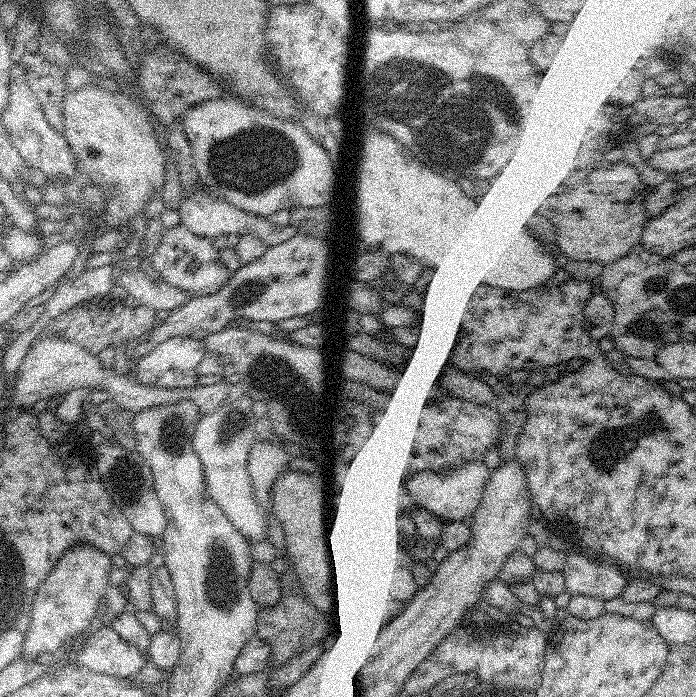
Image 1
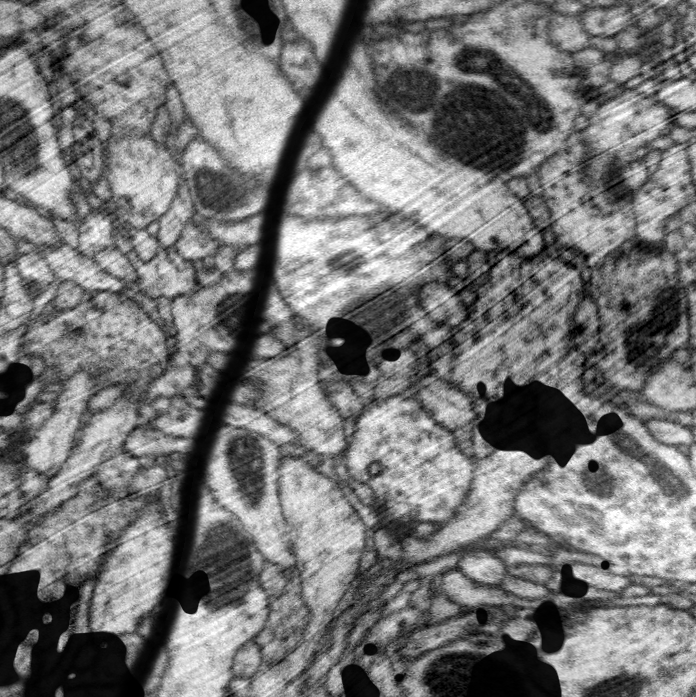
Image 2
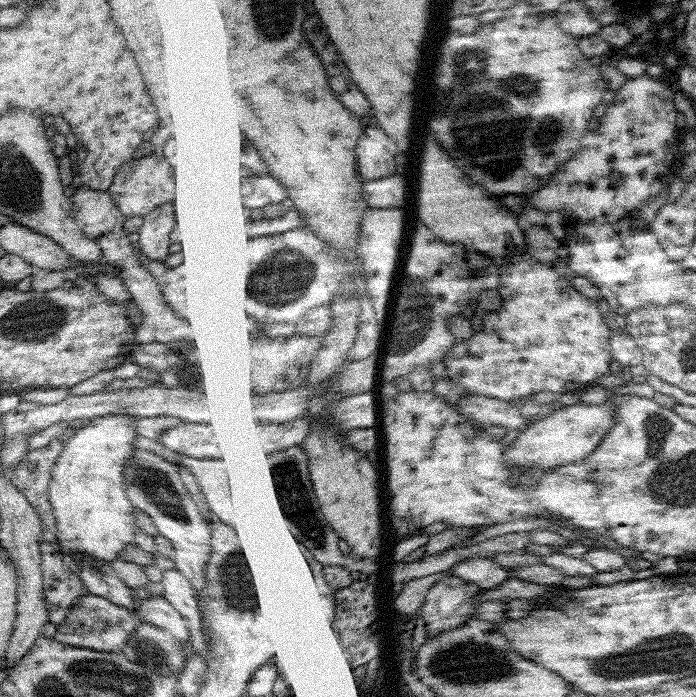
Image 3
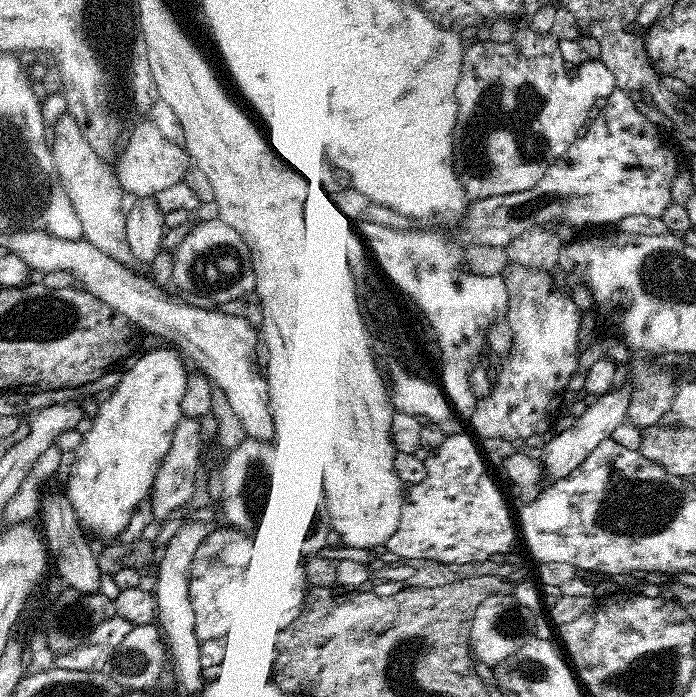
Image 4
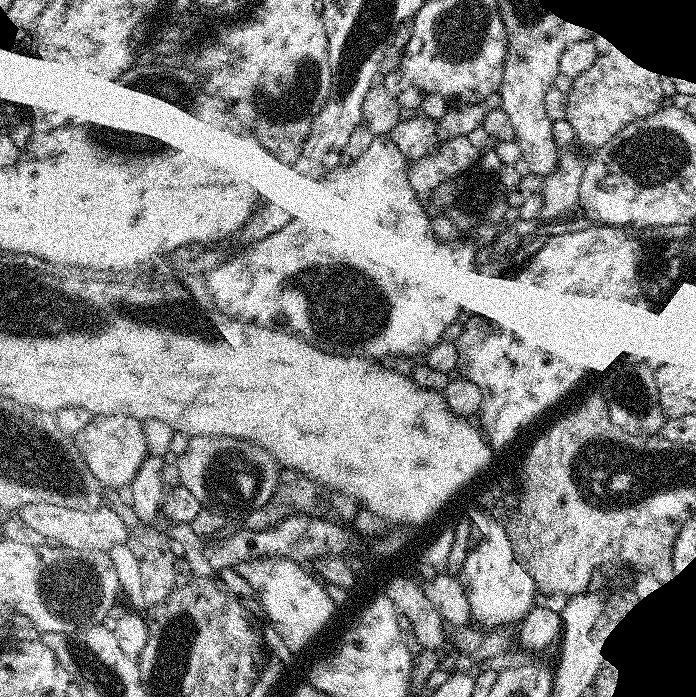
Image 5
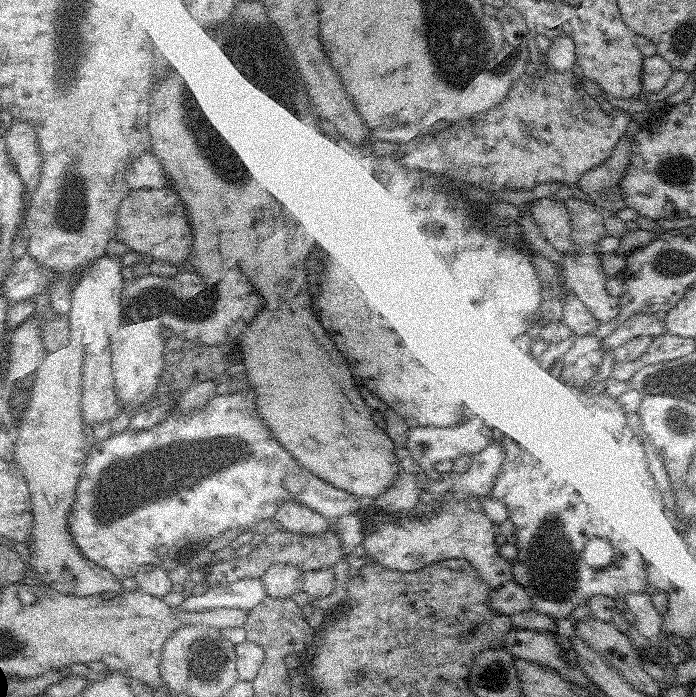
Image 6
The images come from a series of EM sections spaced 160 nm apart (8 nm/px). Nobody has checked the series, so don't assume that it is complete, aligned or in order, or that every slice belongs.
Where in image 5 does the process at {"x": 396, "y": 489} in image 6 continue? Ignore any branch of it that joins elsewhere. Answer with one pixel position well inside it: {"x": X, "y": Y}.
{"x": 466, "y": 397}

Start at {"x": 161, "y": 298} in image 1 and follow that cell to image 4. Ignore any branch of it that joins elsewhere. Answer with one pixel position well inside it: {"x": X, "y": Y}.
{"x": 2, "y": 157}

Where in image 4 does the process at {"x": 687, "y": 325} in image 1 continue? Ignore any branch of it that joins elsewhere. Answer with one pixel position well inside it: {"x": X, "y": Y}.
{"x": 652, "y": 396}

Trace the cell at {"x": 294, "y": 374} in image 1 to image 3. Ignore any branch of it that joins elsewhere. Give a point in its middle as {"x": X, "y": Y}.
{"x": 100, "y": 218}

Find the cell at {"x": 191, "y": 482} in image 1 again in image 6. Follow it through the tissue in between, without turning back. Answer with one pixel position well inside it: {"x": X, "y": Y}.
{"x": 281, "y": 580}

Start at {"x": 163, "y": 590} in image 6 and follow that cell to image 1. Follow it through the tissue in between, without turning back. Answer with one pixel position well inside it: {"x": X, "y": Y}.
{"x": 164, "y": 651}

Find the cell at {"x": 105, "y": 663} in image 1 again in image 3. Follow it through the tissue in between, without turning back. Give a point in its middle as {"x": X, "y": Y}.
{"x": 157, "y": 651}

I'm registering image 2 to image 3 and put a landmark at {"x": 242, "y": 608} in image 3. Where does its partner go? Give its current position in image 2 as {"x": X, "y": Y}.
{"x": 218, "y": 594}

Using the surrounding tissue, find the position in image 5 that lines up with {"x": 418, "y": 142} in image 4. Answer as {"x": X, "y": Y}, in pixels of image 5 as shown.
{"x": 202, "y": 180}

